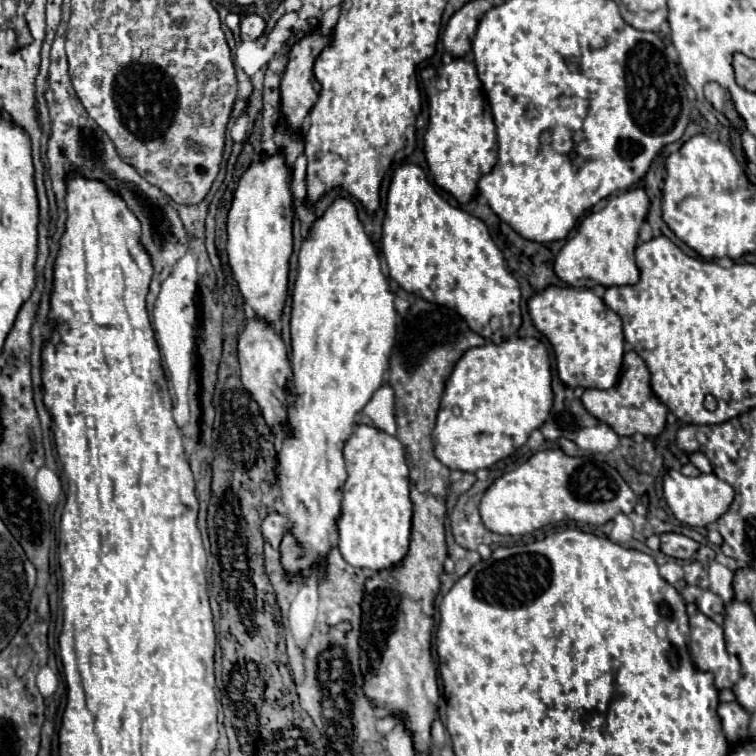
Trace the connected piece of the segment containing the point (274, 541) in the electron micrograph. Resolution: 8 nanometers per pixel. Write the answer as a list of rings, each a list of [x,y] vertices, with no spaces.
[[[269,513],[261,523],[261,533],[271,543],[273,549],[279,549],[283,533],[287,529],[289,529],[289,521],[285,515],[279,515],[279,513]]]

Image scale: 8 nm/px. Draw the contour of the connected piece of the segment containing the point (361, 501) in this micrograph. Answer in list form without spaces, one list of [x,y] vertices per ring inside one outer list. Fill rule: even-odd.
[[[359,425],[357,431],[347,439],[343,447],[347,479],[343,483],[343,515],[337,523],[339,527],[339,551],[343,559],[353,567],[367,567],[373,571],[383,571],[401,563],[409,549],[411,535],[411,499],[409,499],[409,469],[405,461],[405,449],[397,441],[375,427]]]

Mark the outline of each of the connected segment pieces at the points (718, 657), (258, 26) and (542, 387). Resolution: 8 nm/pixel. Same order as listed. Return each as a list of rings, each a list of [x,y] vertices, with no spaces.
[[[693,603],[687,605],[691,637],[689,653],[697,669],[709,671],[715,677],[717,689],[729,689],[739,679],[739,659],[725,649],[723,627],[715,625]]]
[[[247,15],[241,21],[241,39],[243,41],[255,41],[265,31],[265,21],[259,15]]]
[[[511,336],[501,345],[483,345],[469,349],[455,365],[451,377],[447,379],[441,407],[437,413],[437,425],[433,429],[435,457],[449,469],[459,469],[465,473],[475,473],[477,469],[487,469],[493,463],[509,457],[515,449],[525,445],[529,433],[541,427],[553,407],[551,391],[551,367],[545,345],[535,338]]]

